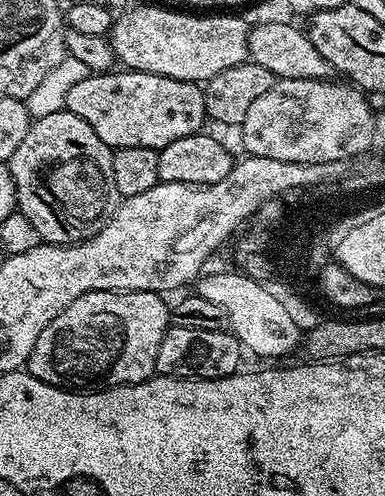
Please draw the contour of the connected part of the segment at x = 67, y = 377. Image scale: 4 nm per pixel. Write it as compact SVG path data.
M91 292L74 298L34 342L26 371L55 388L99 390L117 388L120 384L141 384L157 375L158 346L170 327L170 308L159 292Z

